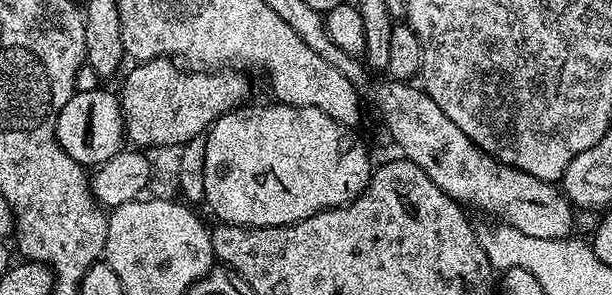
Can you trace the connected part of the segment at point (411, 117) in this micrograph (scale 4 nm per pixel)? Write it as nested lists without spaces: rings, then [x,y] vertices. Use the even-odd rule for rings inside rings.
[[[391,77],[385,80],[372,91],[385,129],[400,146],[399,154],[414,161],[414,165],[418,165],[442,193],[461,205],[489,211],[500,218],[497,220],[530,237],[566,239],[573,234],[574,207],[557,184],[530,177],[530,173],[508,167],[486,154],[474,140],[462,133],[462,129],[458,129],[458,125],[454,125],[454,121],[450,121],[450,117],[446,117],[446,113],[442,113],[442,109],[438,109],[438,105],[434,105],[423,86]]]

